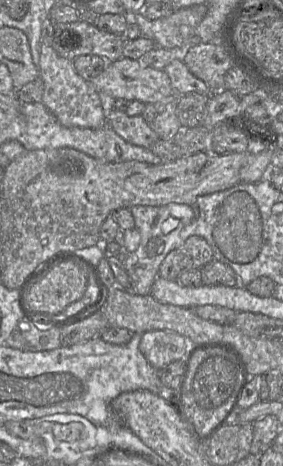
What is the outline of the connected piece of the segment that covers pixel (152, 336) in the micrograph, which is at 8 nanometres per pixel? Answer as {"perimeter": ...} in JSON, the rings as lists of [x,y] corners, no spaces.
{"perimeter":[[[153,330],[142,334],[139,349],[149,364],[160,370],[174,361],[184,363],[195,346],[174,331]]]}

